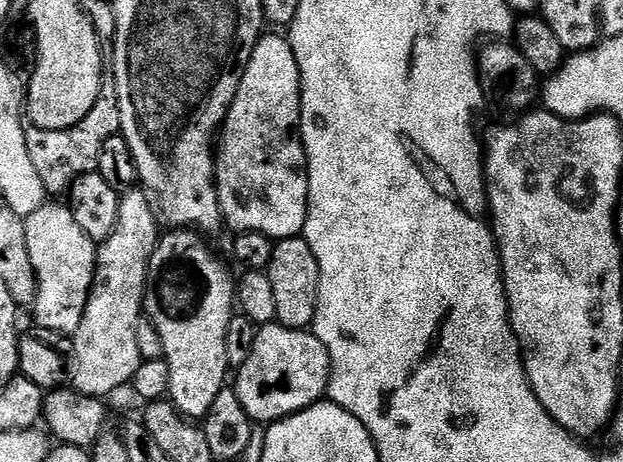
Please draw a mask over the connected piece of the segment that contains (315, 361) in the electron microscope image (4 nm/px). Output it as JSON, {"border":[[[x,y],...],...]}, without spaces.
{"border":[[[277,323],[263,325],[255,332],[250,354],[237,366],[236,373],[238,382],[233,382],[232,388],[255,423],[291,417],[323,400],[330,387],[330,360],[324,343],[312,331],[289,329]]]}

